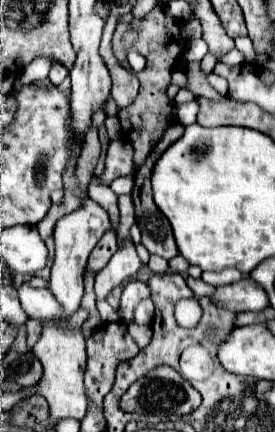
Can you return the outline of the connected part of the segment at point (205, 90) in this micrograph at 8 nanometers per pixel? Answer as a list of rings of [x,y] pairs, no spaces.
[[[195,61],[187,64],[185,74],[188,79],[187,89],[195,96],[204,96],[208,99],[222,99],[208,83],[207,76],[204,76],[201,71],[201,62]]]

